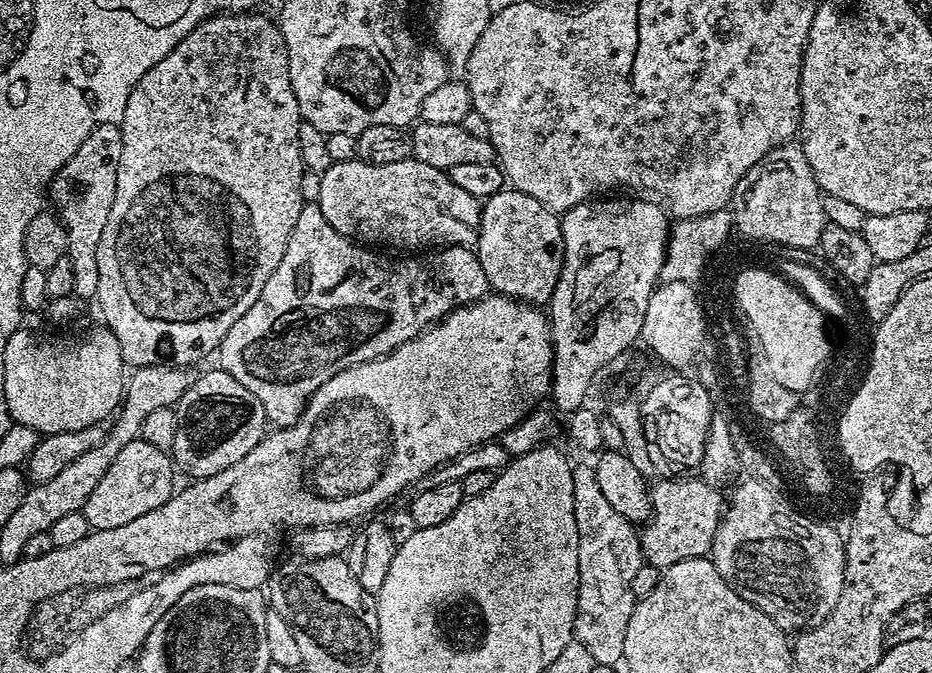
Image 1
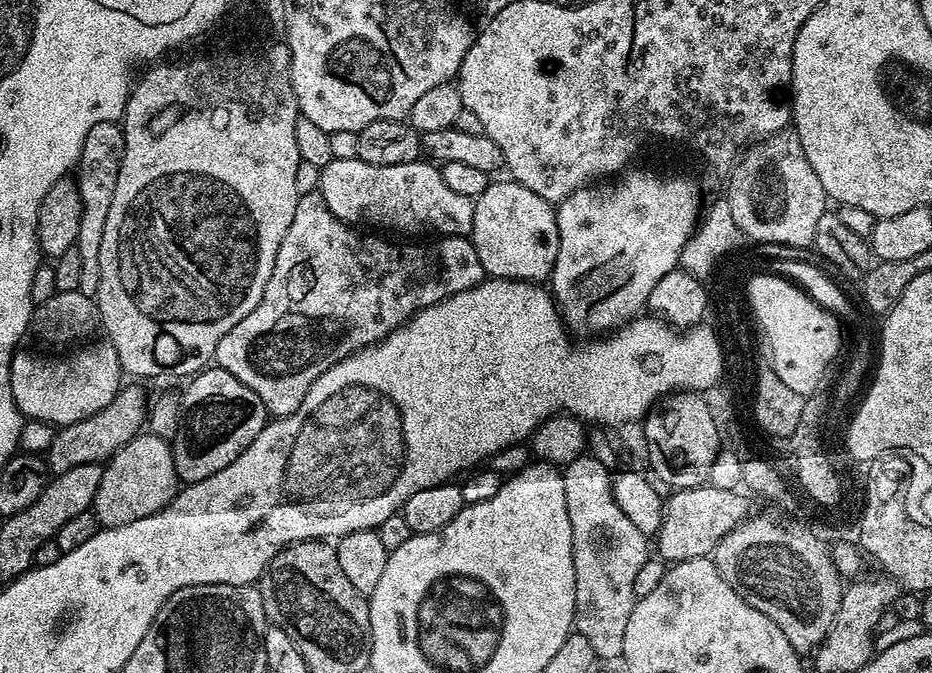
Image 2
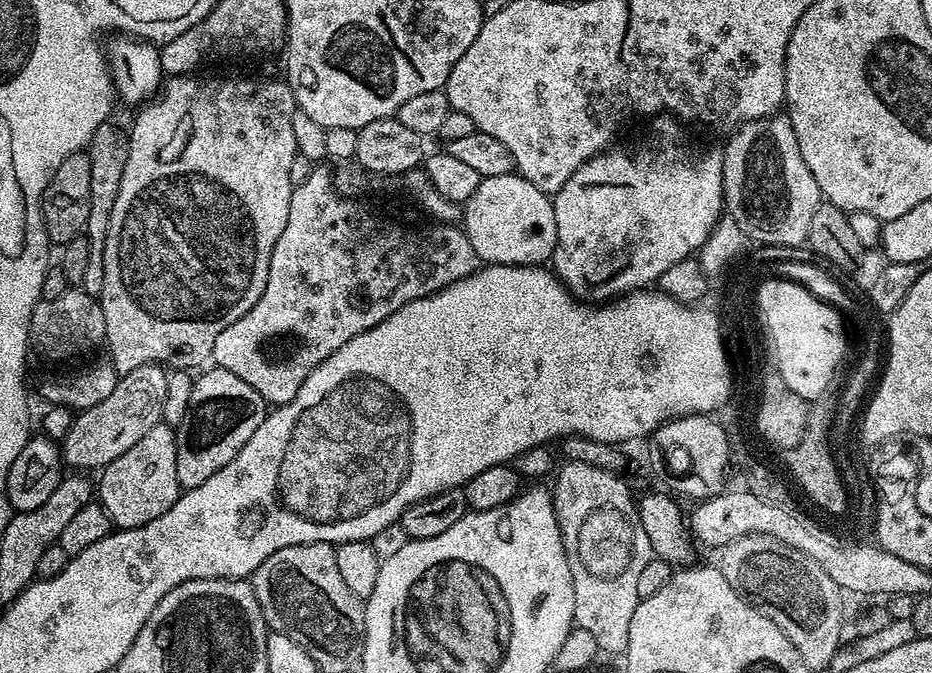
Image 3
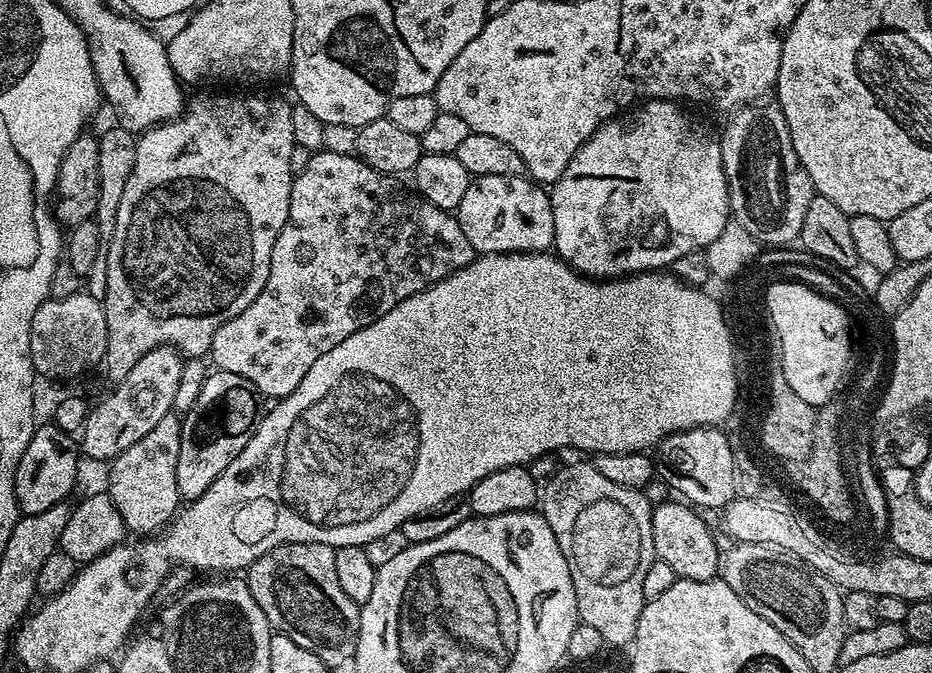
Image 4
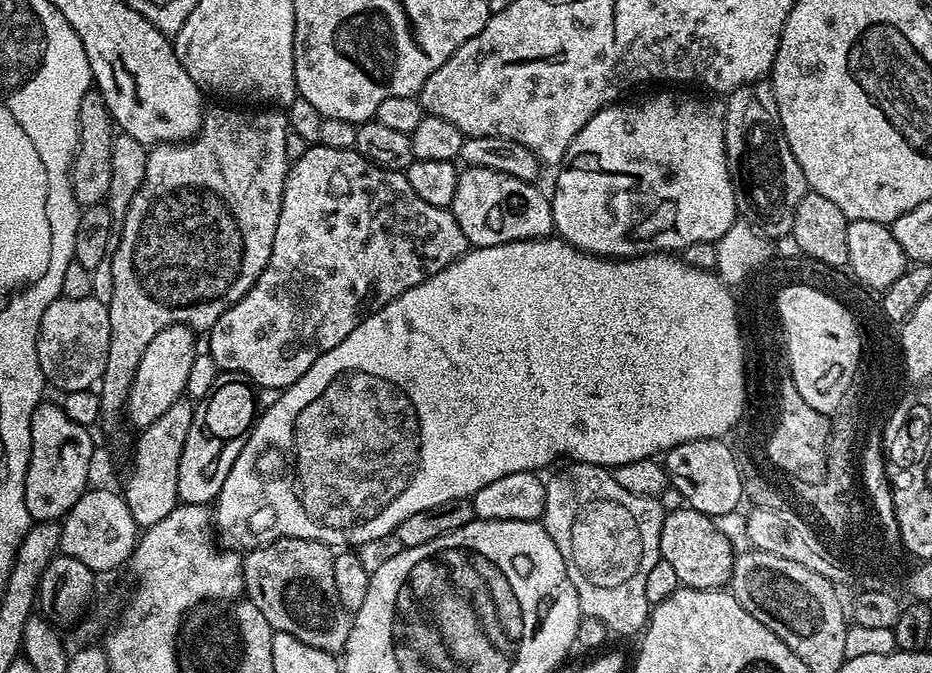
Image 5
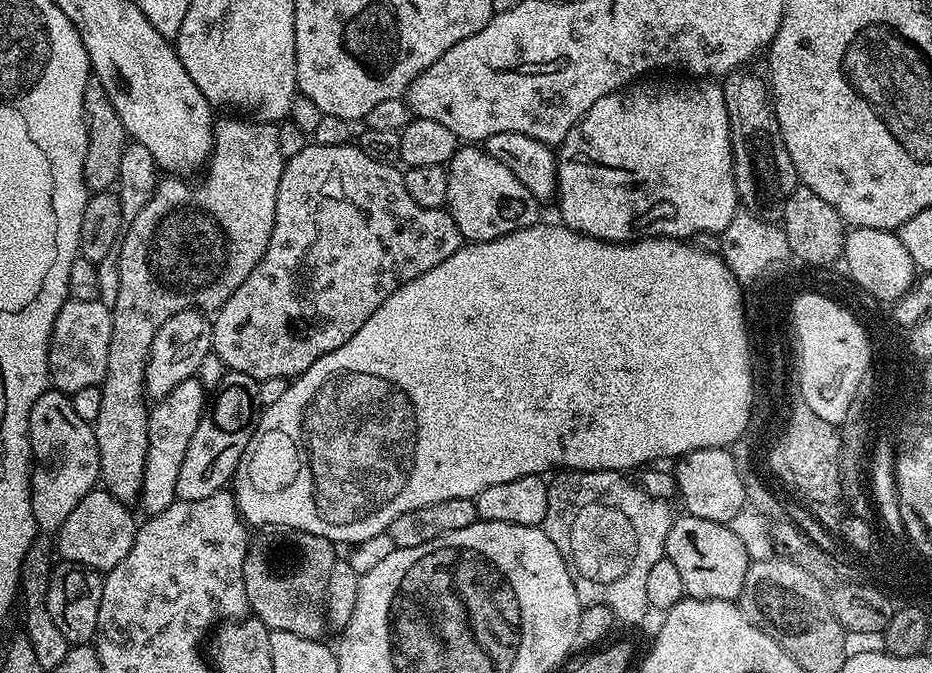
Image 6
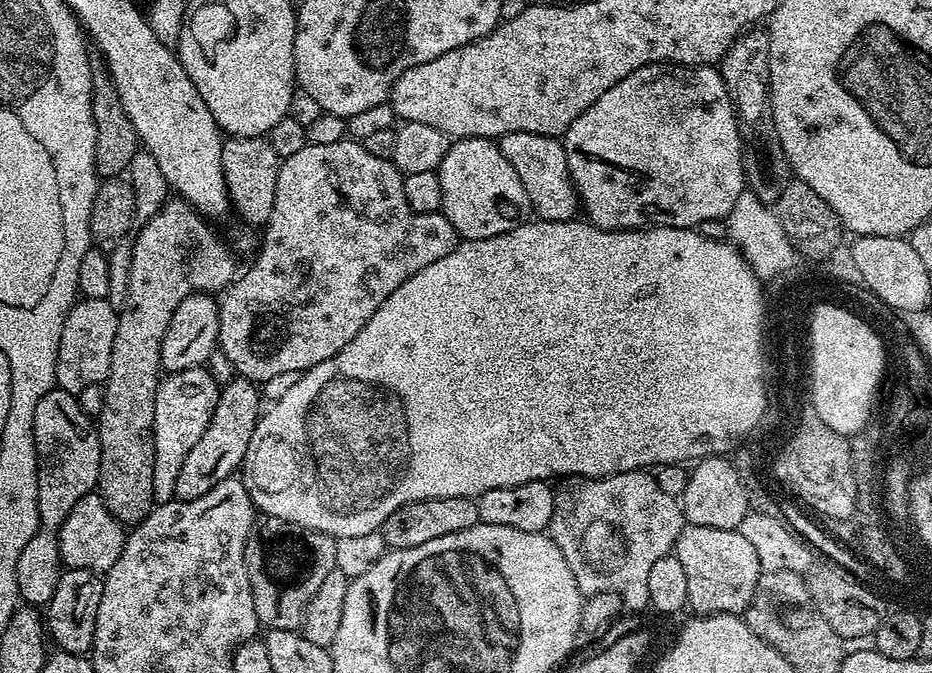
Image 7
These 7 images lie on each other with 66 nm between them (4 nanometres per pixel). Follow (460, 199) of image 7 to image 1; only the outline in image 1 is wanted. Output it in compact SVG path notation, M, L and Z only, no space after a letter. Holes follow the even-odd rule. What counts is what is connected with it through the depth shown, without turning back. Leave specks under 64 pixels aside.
M506 186L498 194L483 201L480 210L480 233L474 251L478 262L482 262L482 270L486 270L488 287L493 293L511 296L513 300L521 300L533 306L547 305L554 294L558 274L562 274L564 265L564 235L560 229L560 216L546 210L546 206L530 198L530 194L522 194L518 189Z

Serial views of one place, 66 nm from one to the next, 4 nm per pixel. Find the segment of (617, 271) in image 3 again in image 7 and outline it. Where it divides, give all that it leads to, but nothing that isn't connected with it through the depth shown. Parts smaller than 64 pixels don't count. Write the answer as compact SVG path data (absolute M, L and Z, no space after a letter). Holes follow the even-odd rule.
M671 62L642 65L638 70L626 74L626 78L622 78L614 86L610 86L610 90L602 94L602 98L595 100L582 115L574 118L574 122L564 132L562 143L566 150L566 166L572 175L583 215L600 228L609 228L615 232L631 232L662 224L671 228L696 228L702 222L722 220L728 217L734 202L738 202L738 194L746 191L742 166L744 143L740 140L740 127L736 121L734 106L730 102L730 94L719 71L712 66L685 66Z

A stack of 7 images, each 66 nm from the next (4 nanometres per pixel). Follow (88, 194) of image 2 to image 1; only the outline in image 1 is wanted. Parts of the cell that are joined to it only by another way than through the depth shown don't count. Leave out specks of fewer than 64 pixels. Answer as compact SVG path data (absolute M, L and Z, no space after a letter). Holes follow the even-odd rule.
M103 124L95 128L74 150L74 158L56 172L50 185L50 204L55 215L64 223L68 234L68 254L74 266L74 293L81 301L91 301L98 290L98 242L102 242L102 230L106 230L106 218L110 218L110 206L114 206L114 190L118 186L118 158L122 158L122 134L119 124Z

